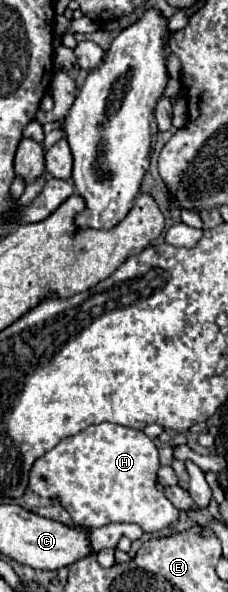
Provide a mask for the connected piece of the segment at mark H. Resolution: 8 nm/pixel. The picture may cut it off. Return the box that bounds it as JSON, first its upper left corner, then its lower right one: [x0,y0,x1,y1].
[30,423,180,533]

